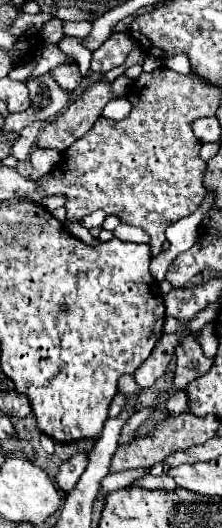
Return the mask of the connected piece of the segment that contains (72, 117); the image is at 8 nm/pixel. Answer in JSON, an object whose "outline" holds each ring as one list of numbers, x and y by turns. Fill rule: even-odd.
{"outline":[[115,67,113,71,109,71,107,75,103,75,103,79,101,79,99,83,91,85,91,87,85,89,77,99,73,99,71,105,69,105,59,117,51,119,51,121,43,127,43,131,39,133,39,139,37,139,37,147,55,149,55,151,61,151,61,153,63,153,63,151,65,151,67,147,71,147,79,137,83,137,83,135,91,129,91,125,101,117,103,107,105,107,111,99,115,99,113,95,107,95,107,81,113,83,113,81,115,81,119,75,123,75,123,73,125,73,125,69]]}

